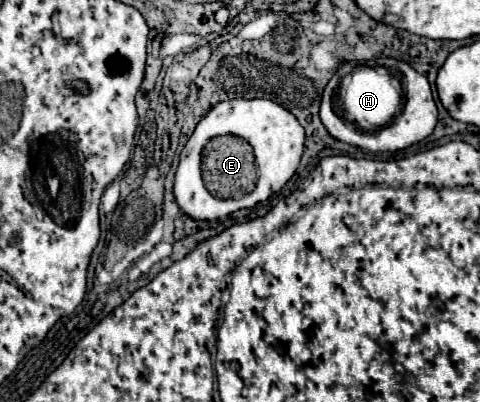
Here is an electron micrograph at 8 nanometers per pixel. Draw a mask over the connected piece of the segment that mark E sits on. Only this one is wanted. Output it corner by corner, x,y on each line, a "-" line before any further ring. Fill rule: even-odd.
243,98
221,102
215,108
211,108
207,116
197,124
193,136
189,138
189,142
181,152
173,186
175,200
181,206
181,210
189,214
193,220
217,220
239,208
251,208
257,202
265,202
273,192
281,190
287,184
287,180
295,174
303,154
303,144
305,144
303,126
289,110
281,108
279,104
271,100
243,100
-
239,136
245,138
253,148
249,148
249,144
245,144
245,140
241,140
-
253,152
257,156
257,168
-
215,196
225,200
217,200

